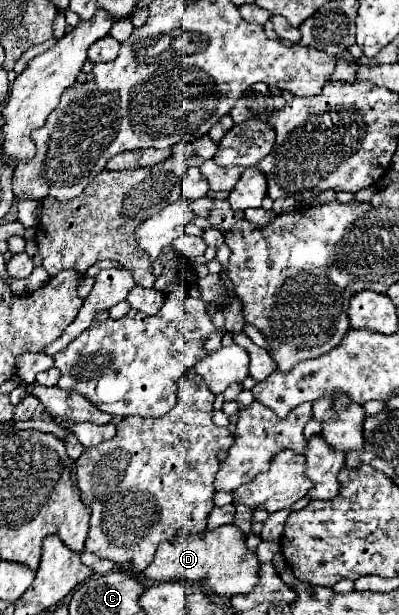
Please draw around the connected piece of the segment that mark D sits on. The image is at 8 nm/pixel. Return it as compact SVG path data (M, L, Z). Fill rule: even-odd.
M224 524L216 530L206 530L200 534L178 536L174 542L162 542L156 550L152 564L144 570L144 576L154 582L186 580L206 588L220 598L246 596L258 582L258 558L246 550L246 536L236 524Z

